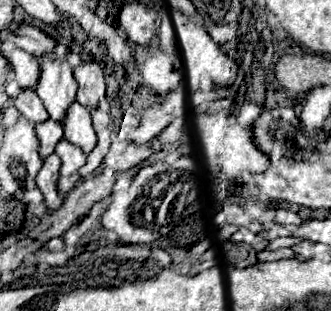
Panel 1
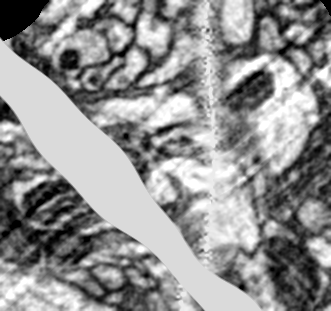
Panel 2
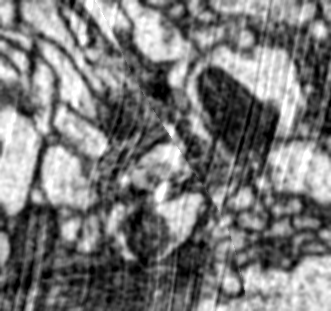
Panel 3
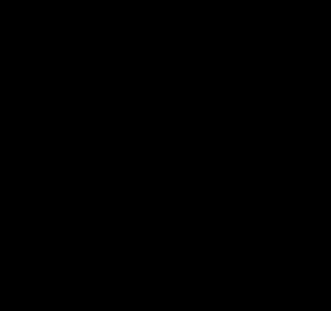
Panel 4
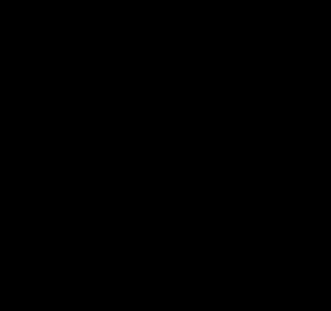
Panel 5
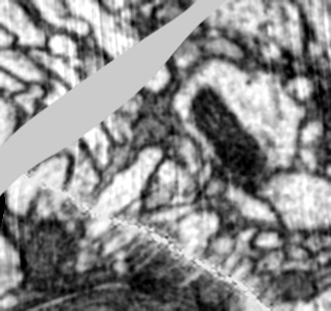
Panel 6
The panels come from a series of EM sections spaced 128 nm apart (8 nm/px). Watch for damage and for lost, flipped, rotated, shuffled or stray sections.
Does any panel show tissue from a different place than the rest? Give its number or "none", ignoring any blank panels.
none

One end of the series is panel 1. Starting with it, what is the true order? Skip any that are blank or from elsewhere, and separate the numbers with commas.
1, 2, 6, 3

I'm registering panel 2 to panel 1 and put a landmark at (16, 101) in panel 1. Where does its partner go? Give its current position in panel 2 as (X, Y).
(118, 0)

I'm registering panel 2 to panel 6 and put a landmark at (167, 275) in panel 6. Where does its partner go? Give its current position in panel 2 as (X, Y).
(42, 219)

